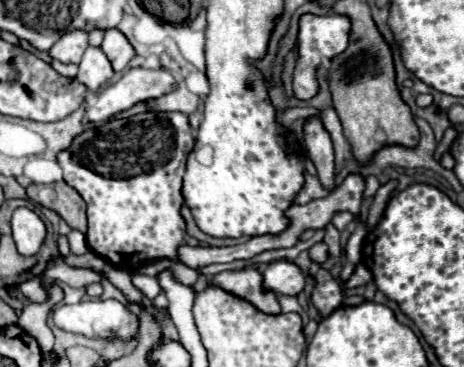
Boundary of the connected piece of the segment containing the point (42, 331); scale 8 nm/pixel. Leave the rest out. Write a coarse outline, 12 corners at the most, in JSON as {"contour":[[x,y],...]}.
{"contour":[[48,283],[44,303],[28,303],[17,325],[41,349],[53,349],[55,337],[47,325],[52,307],[62,301],[62,289]]}

